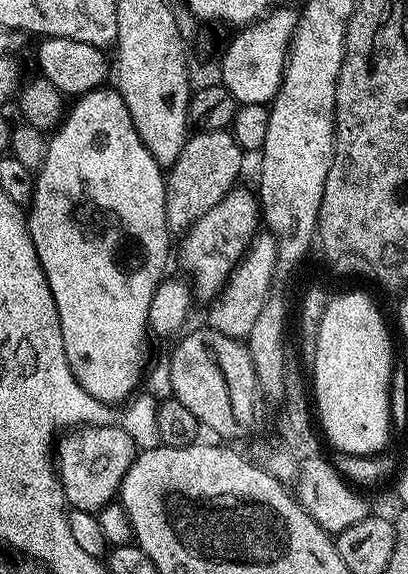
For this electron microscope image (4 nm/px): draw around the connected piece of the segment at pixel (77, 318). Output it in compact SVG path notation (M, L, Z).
M101 87L75 98L65 112L63 121L56 126L47 142L44 162L34 173L36 186L32 192L32 203L26 209L28 234L34 243L34 251L38 255L42 271L46 275L46 283L54 295L58 323L62 331L62 347L66 351L66 363L70 363L74 379L78 379L78 383L87 393L94 395L94 399L116 407L127 402L141 388L139 385L140 376L144 373L144 340L150 337L150 303L154 299L154 291L166 277L164 268L168 265L168 237L170 238L170 230L166 223L166 173L156 162L154 155L146 151L142 139L138 139L138 131L134 131L134 119L130 119L130 111L126 111L122 95L112 87Z

